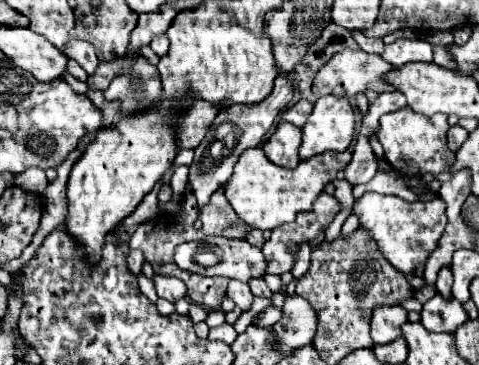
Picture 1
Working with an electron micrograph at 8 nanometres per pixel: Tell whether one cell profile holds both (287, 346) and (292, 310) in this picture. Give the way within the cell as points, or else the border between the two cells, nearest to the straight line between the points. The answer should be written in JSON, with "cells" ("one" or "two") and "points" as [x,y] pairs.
{"cells":"one","points":[[302,334]]}

